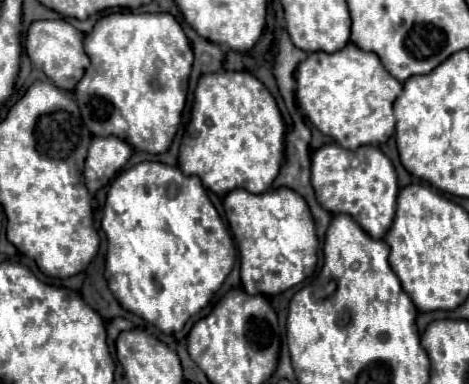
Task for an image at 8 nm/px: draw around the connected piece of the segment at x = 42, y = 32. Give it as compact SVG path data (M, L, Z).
M63 19L57 21L35 21L27 31L27 45L25 51L31 63L41 69L55 87L63 91L73 91L75 85L81 81L85 69L89 67L89 57L83 51L83 33L77 31Z

